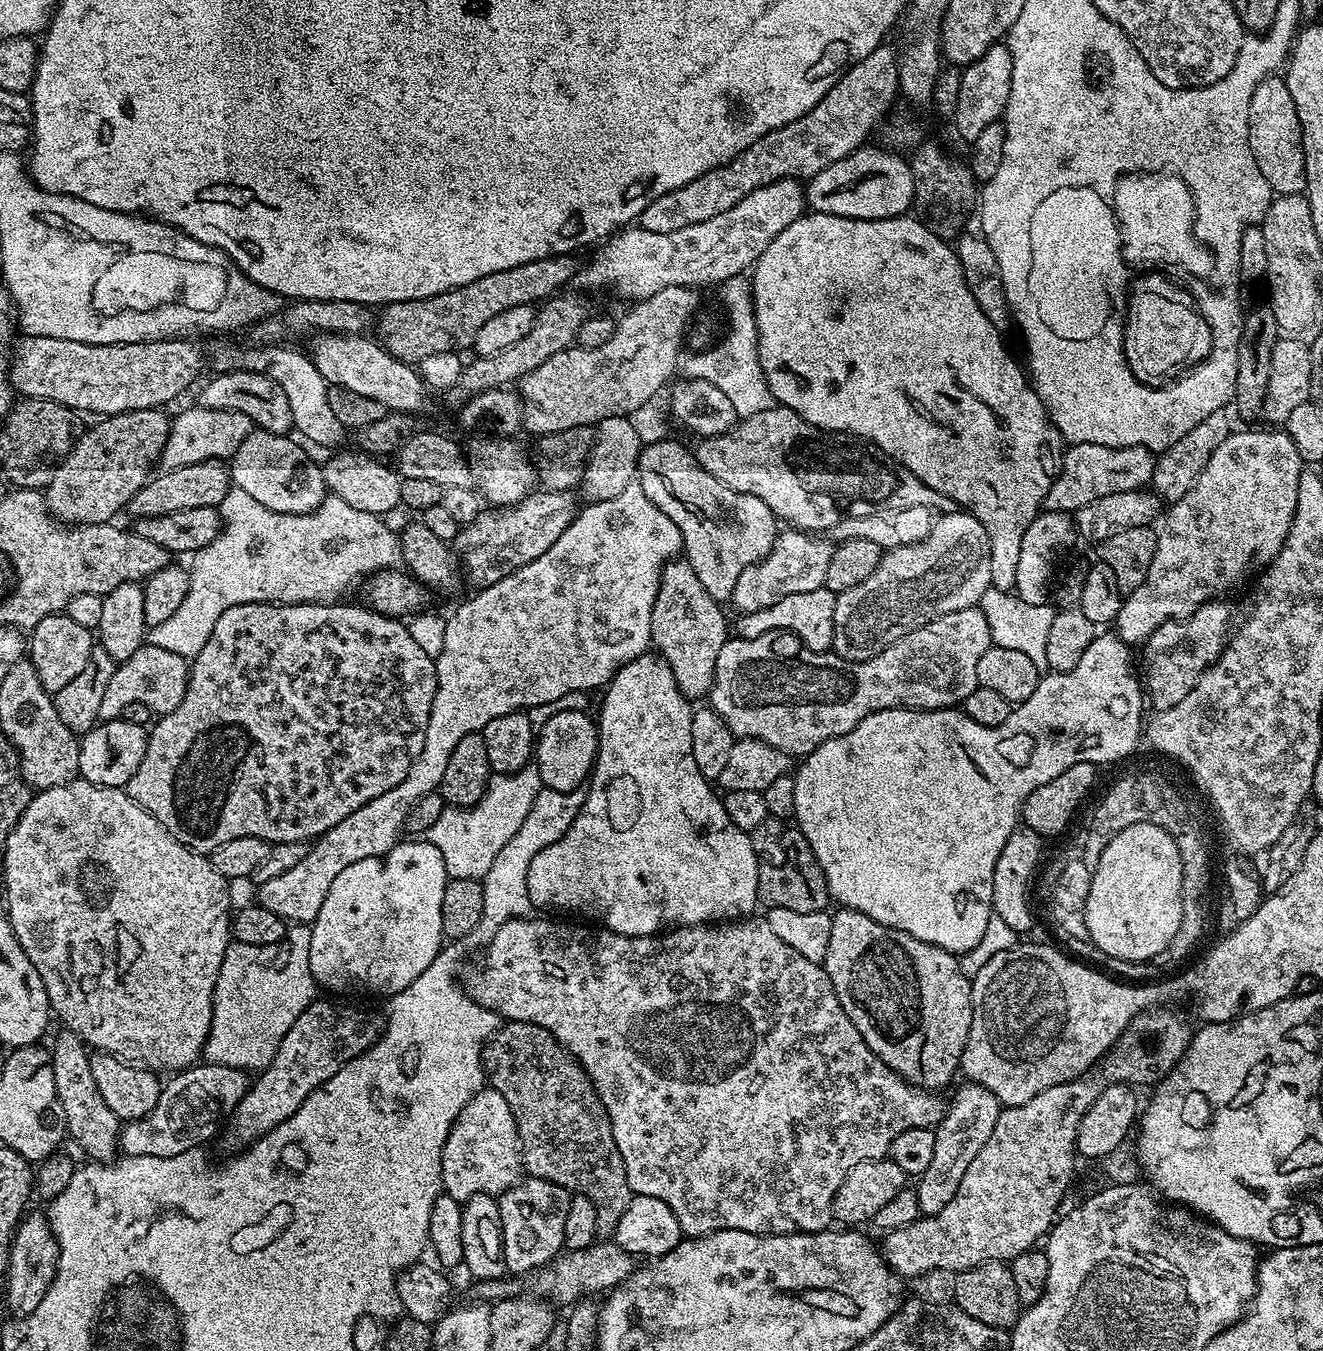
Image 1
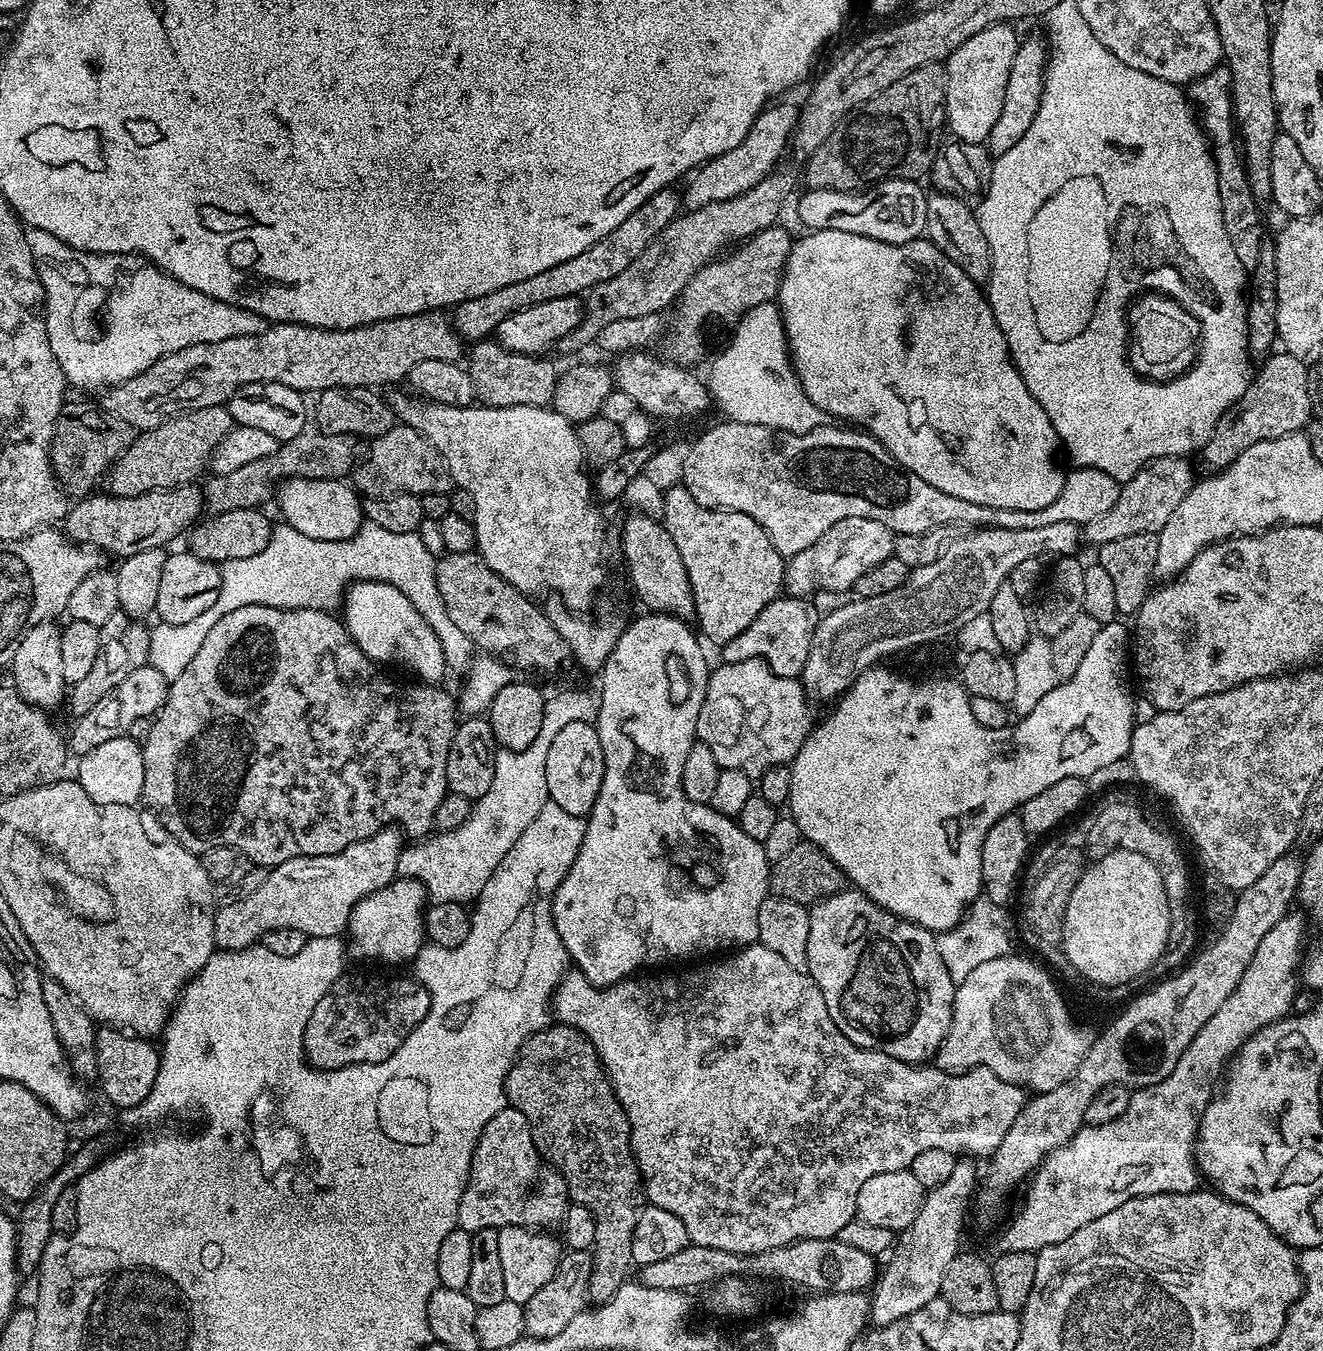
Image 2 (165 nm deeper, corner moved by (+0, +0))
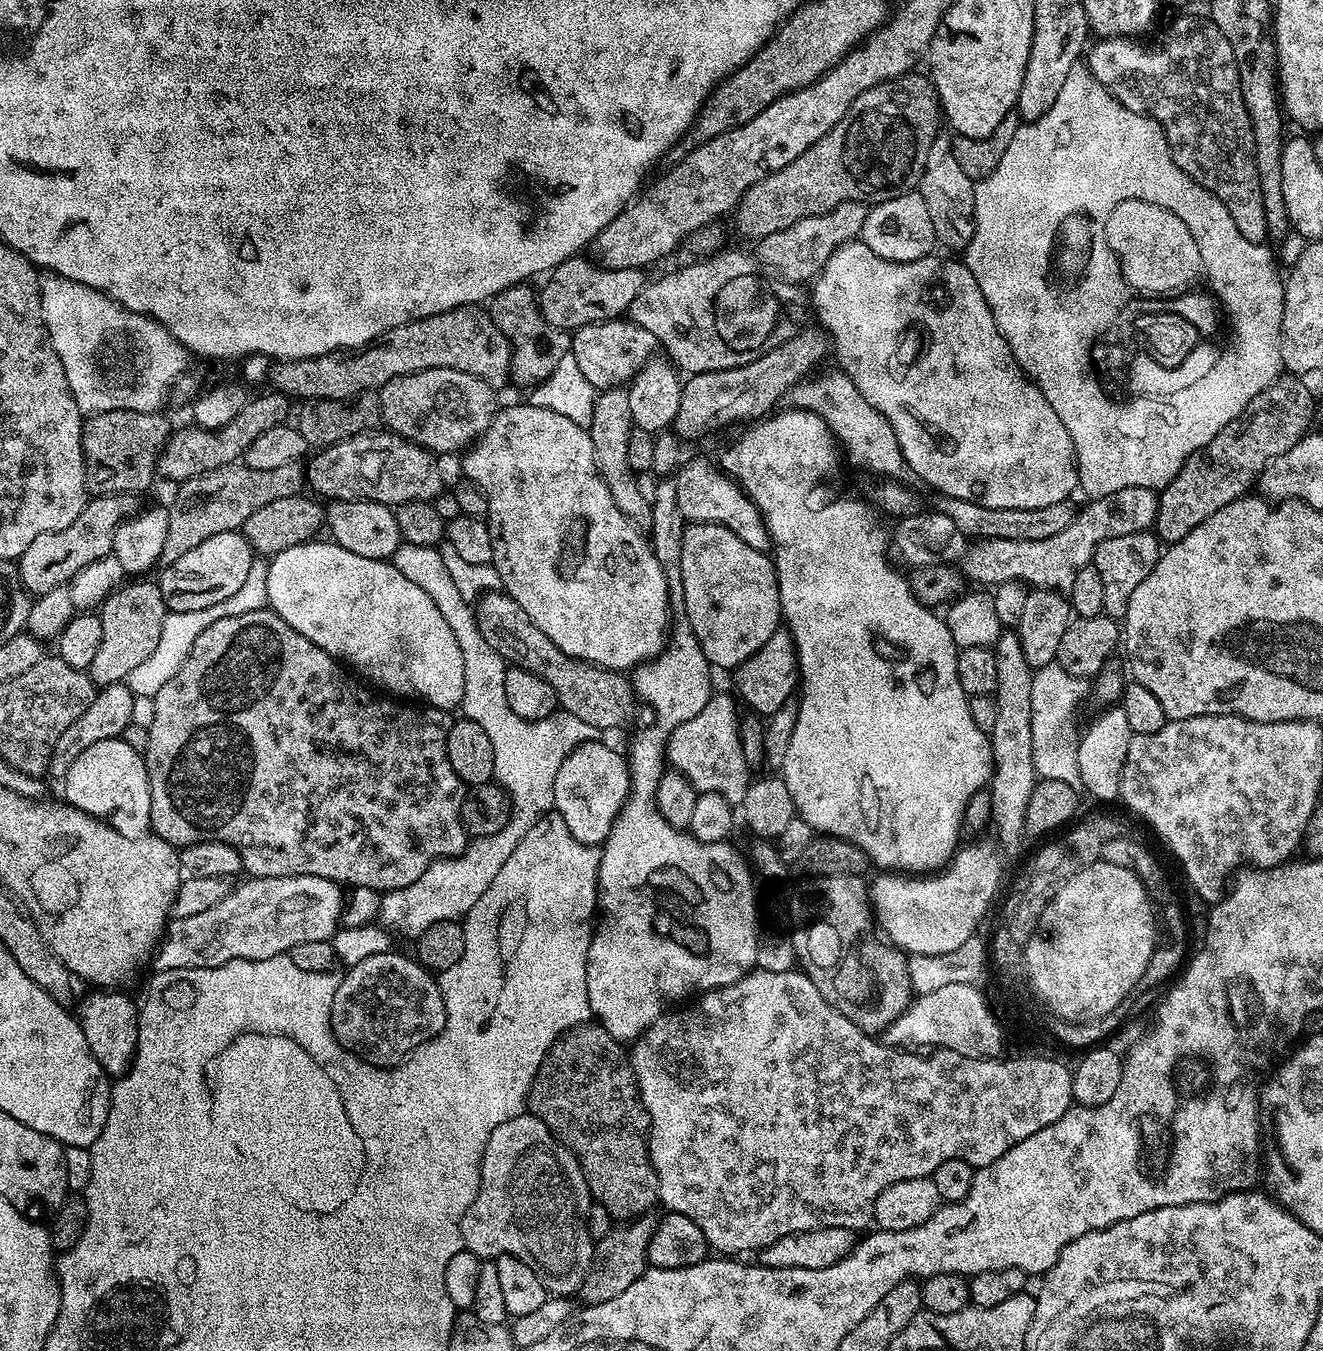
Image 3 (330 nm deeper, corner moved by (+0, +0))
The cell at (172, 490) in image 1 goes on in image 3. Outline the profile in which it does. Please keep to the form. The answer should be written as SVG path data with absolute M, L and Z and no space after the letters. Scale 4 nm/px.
M128 494L97 496L85 503L82 514L78 514L78 518L74 518L74 522L66 526L66 530L38 534L38 538L34 538L30 546L26 546L18 561L19 583L23 591L37 597L55 588L63 588L74 578L74 574L78 574L78 570L82 570L82 566L88 566L90 562L109 555L114 530L133 511L132 500L133 497Z

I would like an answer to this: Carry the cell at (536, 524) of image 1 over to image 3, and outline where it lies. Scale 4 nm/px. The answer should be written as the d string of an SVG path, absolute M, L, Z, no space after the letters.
M806 326L794 338L746 366L693 373L683 383L682 402L678 402L678 414L672 423L676 436L687 442L731 424L743 425L767 417L777 407L775 404L791 393L794 385L801 383L827 354L829 357L831 348L829 333L818 326Z

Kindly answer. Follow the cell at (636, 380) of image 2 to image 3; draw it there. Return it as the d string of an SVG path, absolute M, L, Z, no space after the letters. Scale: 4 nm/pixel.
M627 318L582 326L571 333L571 338L574 359L578 362L583 377L596 390L627 385L658 352L654 334L650 334L650 330L642 330L642 326Z

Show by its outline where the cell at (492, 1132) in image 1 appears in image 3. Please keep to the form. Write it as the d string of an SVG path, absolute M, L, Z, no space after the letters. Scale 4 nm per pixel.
M525 1114L510 1118L502 1122L486 1142L478 1194L474 1202L470 1202L470 1210L466 1210L460 1223L464 1248L484 1262L495 1261L498 1256L518 1258L538 1274L538 1282L542 1282L553 1297L571 1297L579 1293L584 1279L592 1271L594 1241L586 1223L589 1203L588 1183L576 1155L560 1143L538 1117Z

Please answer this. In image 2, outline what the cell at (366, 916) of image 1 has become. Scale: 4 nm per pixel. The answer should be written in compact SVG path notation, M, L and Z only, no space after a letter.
M397 878L385 888L380 888L362 898L352 907L352 913L348 919L346 937L348 936L348 948L356 960L373 960L376 964L404 964L412 960L420 952L420 947L425 947L424 918L426 911L426 893L424 885L411 878Z

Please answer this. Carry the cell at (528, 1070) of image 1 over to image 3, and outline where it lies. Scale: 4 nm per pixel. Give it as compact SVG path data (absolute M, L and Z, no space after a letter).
M579 1024L556 1039L534 1078L532 1089L528 1091L526 1108L576 1155L591 1199L606 1206L613 1221L627 1222L643 1216L651 1209L648 1207L652 1203L657 1203L660 1195L658 1178L648 1153L650 1125L644 1104L640 1101L640 1091L636 1089L632 1061L625 1045L614 1039L601 1024Z

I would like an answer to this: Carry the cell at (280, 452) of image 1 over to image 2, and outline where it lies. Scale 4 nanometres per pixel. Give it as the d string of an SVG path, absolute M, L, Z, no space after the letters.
M290 478L283 481L275 489L275 503L280 503L283 523L290 525L298 534L306 534L306 538L318 538L322 542L338 542L353 536L360 525L365 523L364 505L355 487L344 480L319 480L318 478Z

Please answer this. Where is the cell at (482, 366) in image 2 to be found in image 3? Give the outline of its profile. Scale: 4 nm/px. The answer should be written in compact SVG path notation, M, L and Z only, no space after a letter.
M527 283L516 284L512 288L502 290L486 304L489 318L494 322L494 326L498 326L498 330L502 330L502 334L506 334L512 347L511 383L521 384L525 390L531 390L549 378L557 369L558 362L572 350L571 335L560 328L550 326L550 322L542 318L537 293L531 292L528 287Z

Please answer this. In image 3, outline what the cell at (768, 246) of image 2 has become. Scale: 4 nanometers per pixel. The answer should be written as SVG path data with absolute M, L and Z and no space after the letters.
M842 202L842 206L834 206L826 214L818 214L814 218L802 218L802 222L794 222L794 226L786 226L786 230L778 230L778 234L763 236L755 245L755 255L761 264L788 283L804 286L815 281L826 266L830 254L844 244L860 236L862 226L866 222L869 205L862 202Z

